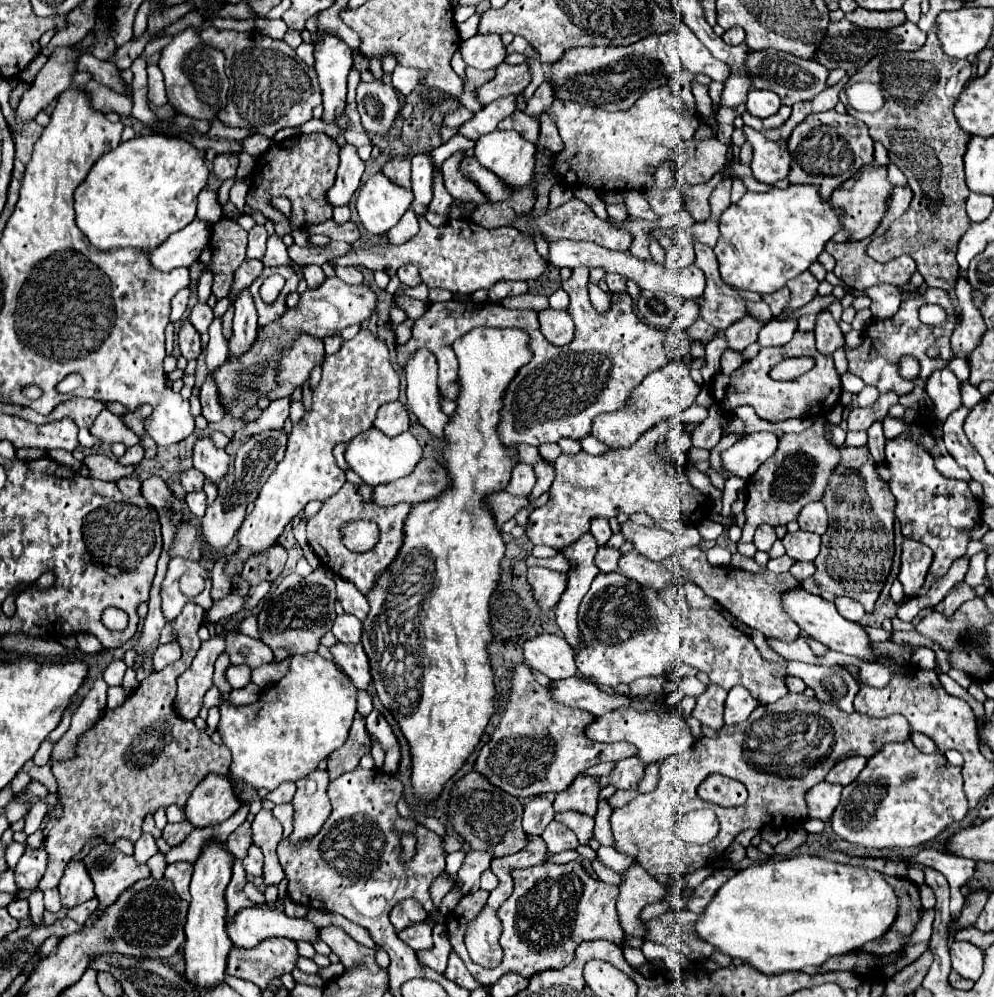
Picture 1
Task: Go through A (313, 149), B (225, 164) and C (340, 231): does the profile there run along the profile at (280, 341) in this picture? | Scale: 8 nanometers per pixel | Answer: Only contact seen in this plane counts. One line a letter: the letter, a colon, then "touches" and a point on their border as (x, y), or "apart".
A: apart
B: apart
C: apart

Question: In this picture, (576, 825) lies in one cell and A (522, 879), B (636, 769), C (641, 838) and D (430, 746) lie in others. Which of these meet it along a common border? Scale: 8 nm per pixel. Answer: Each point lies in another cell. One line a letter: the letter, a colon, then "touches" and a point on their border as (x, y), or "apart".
A: apart
B: apart
C: apart
D: apart

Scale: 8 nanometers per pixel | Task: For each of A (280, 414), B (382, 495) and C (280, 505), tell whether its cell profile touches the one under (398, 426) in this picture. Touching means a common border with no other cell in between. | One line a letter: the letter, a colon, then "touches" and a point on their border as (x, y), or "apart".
A: apart
B: apart
C: touches (378, 409)

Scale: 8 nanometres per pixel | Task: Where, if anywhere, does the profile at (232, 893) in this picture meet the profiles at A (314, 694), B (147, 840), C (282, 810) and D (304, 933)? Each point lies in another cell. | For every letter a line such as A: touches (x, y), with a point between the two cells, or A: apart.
A: apart
B: apart
C: apart
D: touches (241, 910)

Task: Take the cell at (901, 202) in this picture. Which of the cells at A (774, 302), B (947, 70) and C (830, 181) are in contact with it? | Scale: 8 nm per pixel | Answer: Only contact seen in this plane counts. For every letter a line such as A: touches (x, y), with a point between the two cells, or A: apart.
A: apart
B: touches (901, 214)
C: apart

